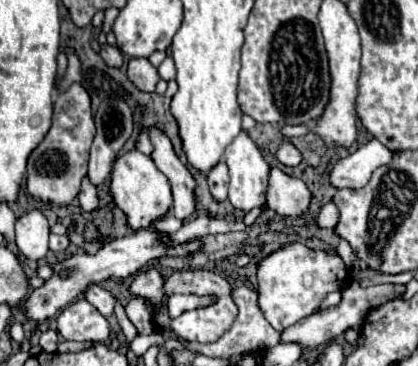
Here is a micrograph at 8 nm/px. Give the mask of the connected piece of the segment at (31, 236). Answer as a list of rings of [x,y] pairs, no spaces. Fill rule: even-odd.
[[[30,210],[16,220],[16,246],[28,260],[42,260],[48,252],[48,220]]]

